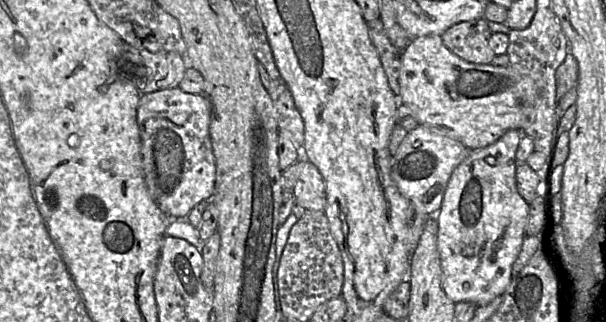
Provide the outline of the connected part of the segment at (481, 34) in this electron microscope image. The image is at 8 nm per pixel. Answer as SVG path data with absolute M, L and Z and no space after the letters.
M485 18L457 23L440 37L444 46L462 60L475 64L492 64L495 53L489 46L492 31Z

